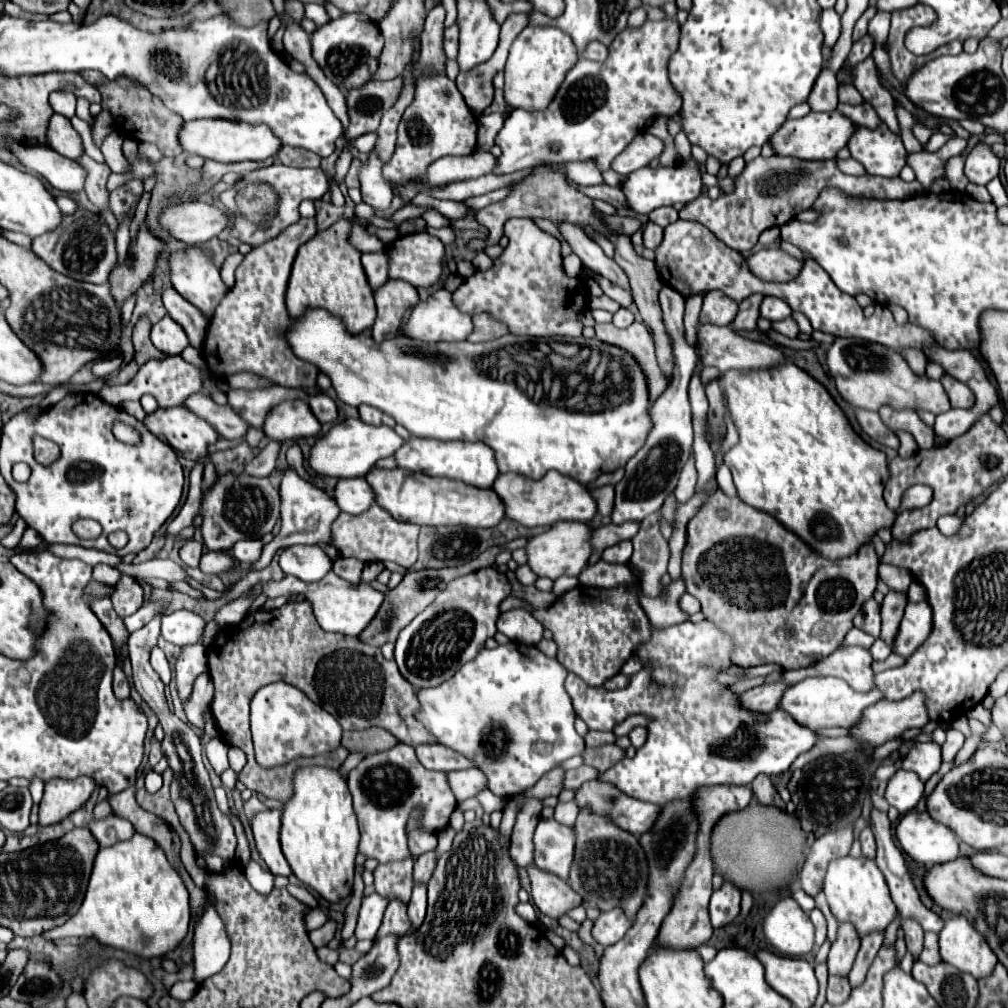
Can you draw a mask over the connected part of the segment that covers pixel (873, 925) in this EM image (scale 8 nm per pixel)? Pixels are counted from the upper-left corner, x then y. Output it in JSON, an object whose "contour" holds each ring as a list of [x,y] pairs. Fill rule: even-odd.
{"contour":[[[847,855],[847,857],[835,859],[827,869],[827,875],[823,881],[823,893],[827,897],[833,917],[839,923],[851,923],[855,927],[859,939],[873,931],[885,931],[887,925],[891,921],[895,921],[895,917],[897,917],[897,909],[893,907],[889,887],[881,875],[879,867],[875,865],[875,861],[865,859],[865,857],[853,859],[851,855]]]}

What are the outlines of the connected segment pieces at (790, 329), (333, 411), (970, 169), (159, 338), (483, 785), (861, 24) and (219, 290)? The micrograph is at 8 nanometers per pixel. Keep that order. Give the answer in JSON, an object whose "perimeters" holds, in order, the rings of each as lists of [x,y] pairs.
{"perimeters":[[[[793,317],[783,319],[783,321],[773,321],[773,323],[771,323],[771,327],[773,327],[775,331],[779,331],[779,333],[787,335],[787,337],[793,337],[793,339],[799,335],[799,327],[797,327],[797,323],[795,323],[795,319],[793,319]]],[[[325,393],[309,397],[307,403],[309,403],[309,407],[311,407],[311,411],[313,411],[313,415],[317,417],[319,423],[325,425],[325,423],[333,423],[337,419],[337,407],[335,407],[333,399],[327,397]]],[[[979,141],[965,159],[965,175],[975,185],[987,185],[999,173],[999,157],[991,145]]],[[[165,315],[161,321],[157,321],[151,329],[151,341],[153,345],[167,353],[167,355],[179,355],[187,345],[189,339],[179,323],[175,323],[169,315]]],[[[465,769],[465,771],[451,771],[449,785],[457,797],[457,801],[465,801],[475,797],[483,789],[487,789],[487,779],[481,769]]],[[[869,7],[869,9],[857,19],[855,29],[853,29],[853,41],[857,41],[859,37],[867,35],[867,23],[869,23],[869,19],[871,19],[875,13],[877,13],[877,9],[875,9],[875,7]]],[[[193,247],[173,253],[169,263],[175,291],[193,303],[207,319],[211,319],[217,305],[229,291],[229,287],[221,281],[211,255],[201,247]]]]}

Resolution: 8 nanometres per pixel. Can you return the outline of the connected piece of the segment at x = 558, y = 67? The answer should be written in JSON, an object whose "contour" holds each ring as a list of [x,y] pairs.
{"contour":[[[525,27],[509,49],[509,59],[505,65],[505,101],[513,109],[541,111],[551,101],[561,83],[565,81],[567,71],[579,61],[577,47],[569,35],[561,33],[555,27]]]}

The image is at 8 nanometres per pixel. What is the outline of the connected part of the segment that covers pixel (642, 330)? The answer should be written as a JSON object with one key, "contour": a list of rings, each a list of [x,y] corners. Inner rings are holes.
{"contour":[[[613,323],[609,325],[595,325],[595,337],[605,341],[605,343],[613,343],[625,351],[629,351],[643,367],[647,379],[649,379],[649,393],[651,393],[651,403],[655,403],[655,399],[665,391],[667,387],[667,379],[661,373],[657,359],[655,359],[655,343],[653,343],[653,335],[651,331],[643,325],[643,323],[633,323],[627,329],[619,329]]]}

